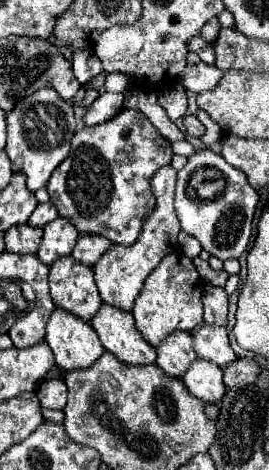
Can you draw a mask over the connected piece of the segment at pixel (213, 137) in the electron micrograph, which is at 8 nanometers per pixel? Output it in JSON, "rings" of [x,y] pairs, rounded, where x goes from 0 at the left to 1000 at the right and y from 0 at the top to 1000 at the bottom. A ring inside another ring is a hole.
{"rings":[[[740,232],[732,245],[732,251],[751,260],[751,264],[766,272],[766,283],[743,294],[743,298],[762,309],[781,309],[814,302],[822,294],[814,268],[796,262],[773,247],[773,243],[755,234]]]}

